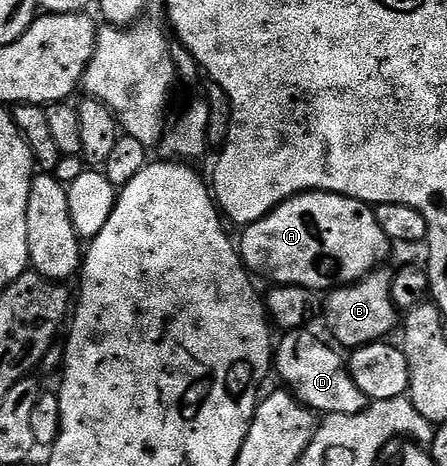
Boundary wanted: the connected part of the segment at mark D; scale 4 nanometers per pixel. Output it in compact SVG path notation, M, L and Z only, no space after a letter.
M308 329L287 330L274 349L274 369L301 402L308 408L327 415L360 414L371 404L369 398L354 383L347 364L331 344L326 345Z

